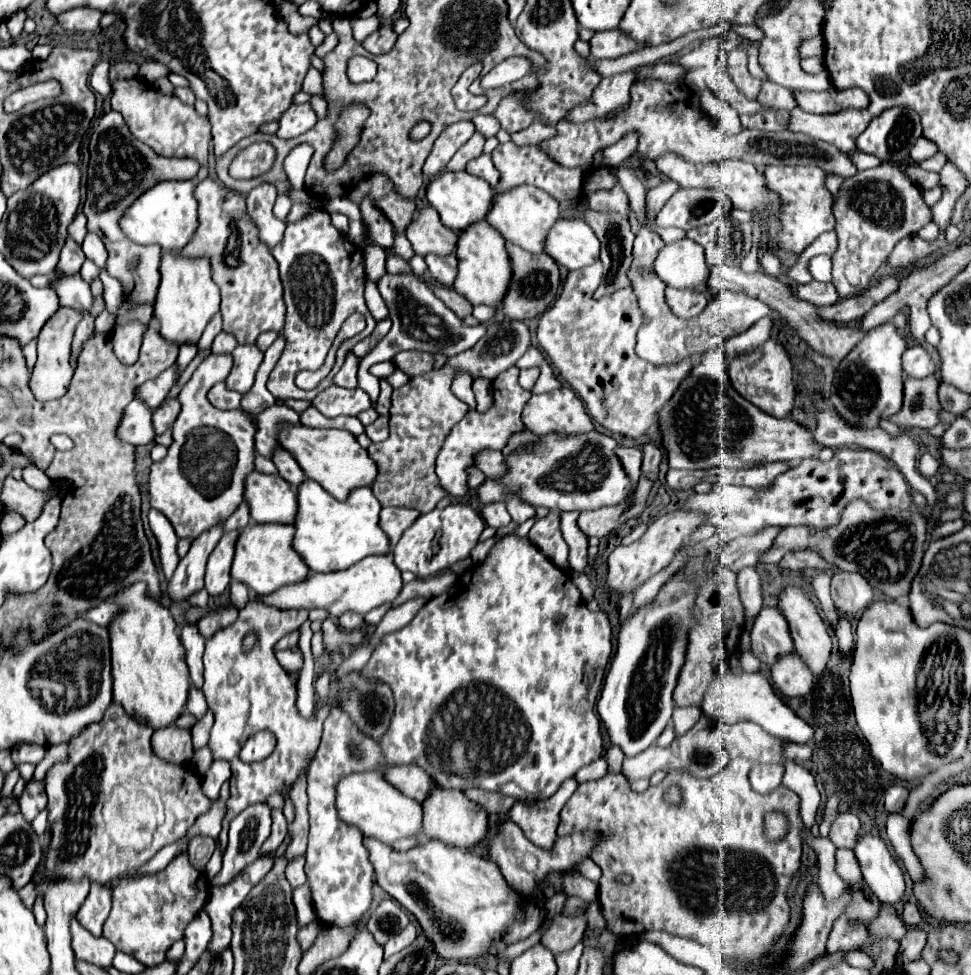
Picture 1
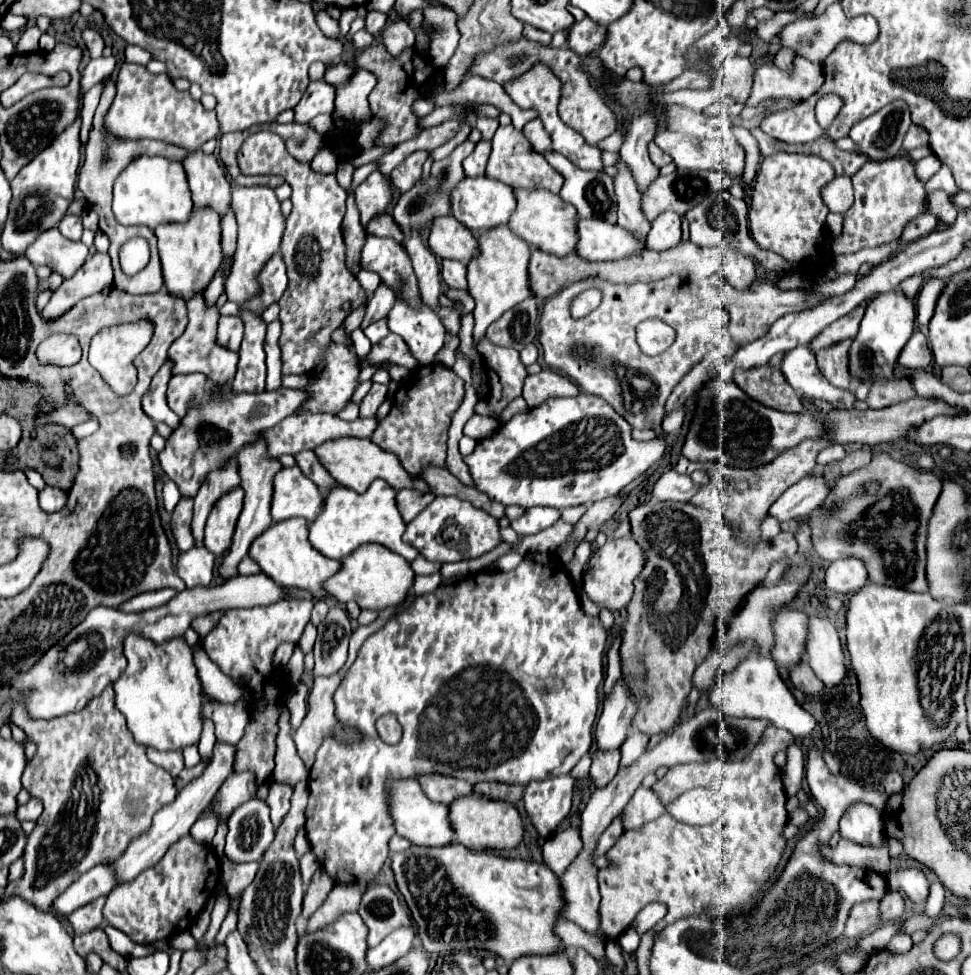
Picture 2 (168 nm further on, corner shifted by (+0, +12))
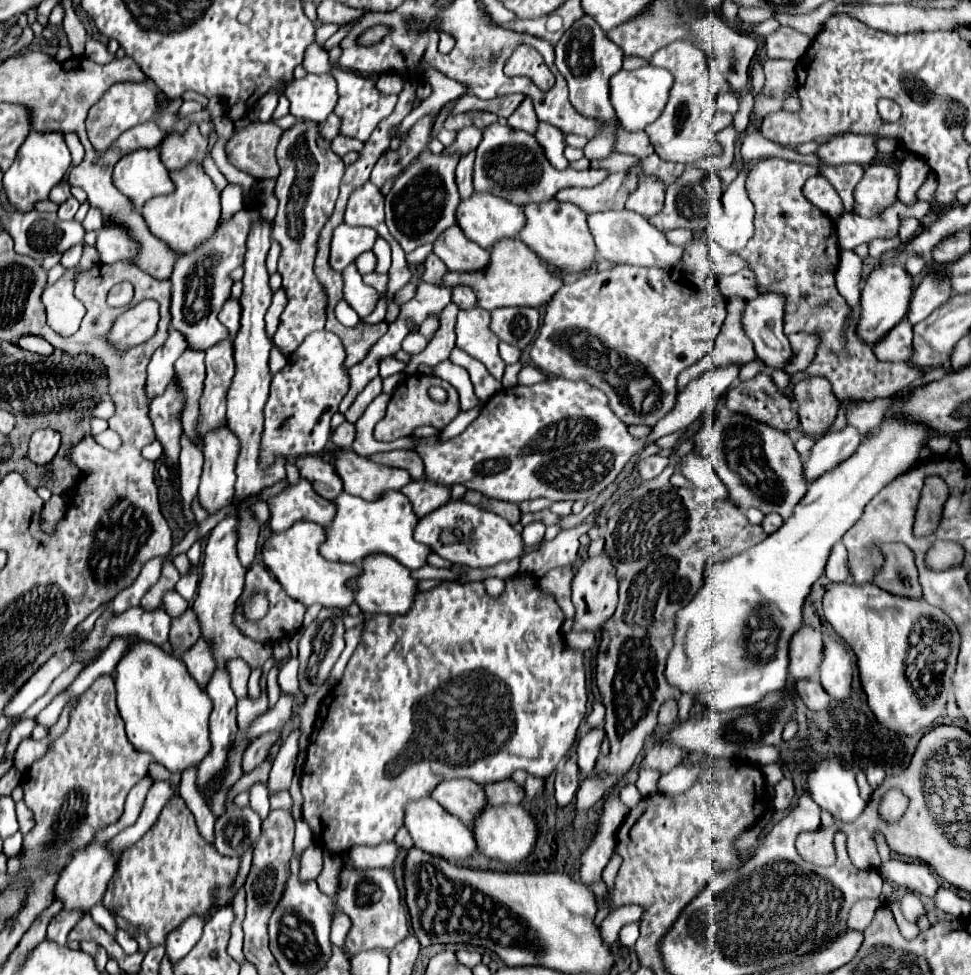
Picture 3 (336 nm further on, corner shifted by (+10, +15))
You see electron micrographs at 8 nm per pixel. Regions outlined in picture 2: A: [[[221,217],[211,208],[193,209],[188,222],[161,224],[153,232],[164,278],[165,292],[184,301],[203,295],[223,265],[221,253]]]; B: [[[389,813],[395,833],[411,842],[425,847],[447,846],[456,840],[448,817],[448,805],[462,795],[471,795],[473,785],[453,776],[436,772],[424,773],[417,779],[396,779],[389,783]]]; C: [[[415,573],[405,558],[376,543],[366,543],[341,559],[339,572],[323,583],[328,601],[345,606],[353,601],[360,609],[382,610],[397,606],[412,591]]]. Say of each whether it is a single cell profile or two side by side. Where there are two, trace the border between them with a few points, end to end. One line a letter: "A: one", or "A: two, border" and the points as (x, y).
A: one
B: two, border (417, 779), (423, 793), (429, 799), (443, 802), (447, 805)
C: one

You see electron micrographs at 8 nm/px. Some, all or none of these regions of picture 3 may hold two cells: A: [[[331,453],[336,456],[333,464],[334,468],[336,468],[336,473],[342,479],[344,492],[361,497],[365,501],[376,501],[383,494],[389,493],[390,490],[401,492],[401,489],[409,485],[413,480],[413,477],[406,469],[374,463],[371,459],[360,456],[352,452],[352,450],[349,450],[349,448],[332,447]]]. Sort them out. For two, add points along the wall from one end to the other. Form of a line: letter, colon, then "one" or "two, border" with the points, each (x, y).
A: one

